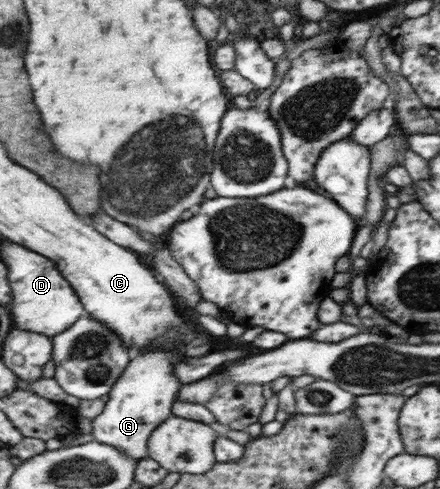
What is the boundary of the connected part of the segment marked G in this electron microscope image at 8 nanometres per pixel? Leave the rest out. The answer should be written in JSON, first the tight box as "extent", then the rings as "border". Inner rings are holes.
{"extent":[92,347,181,461],"border":[[[151,347],[135,353],[120,381],[111,390],[103,413],[93,420],[92,435],[97,441],[107,443],[141,461],[149,456],[151,434],[173,414],[173,405],[181,384],[175,375],[179,355]]]}

